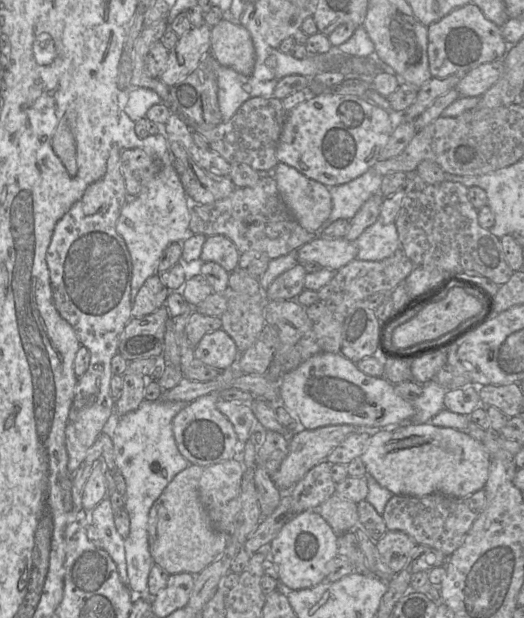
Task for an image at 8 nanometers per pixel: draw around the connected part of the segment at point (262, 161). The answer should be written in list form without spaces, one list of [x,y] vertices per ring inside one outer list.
[[[254,97],[247,100],[227,122],[215,127],[198,126],[187,122],[193,132],[201,134],[209,143],[210,150],[217,152],[230,164],[247,164],[256,171],[269,171],[279,163],[276,148],[288,111],[282,100],[271,97]]]

